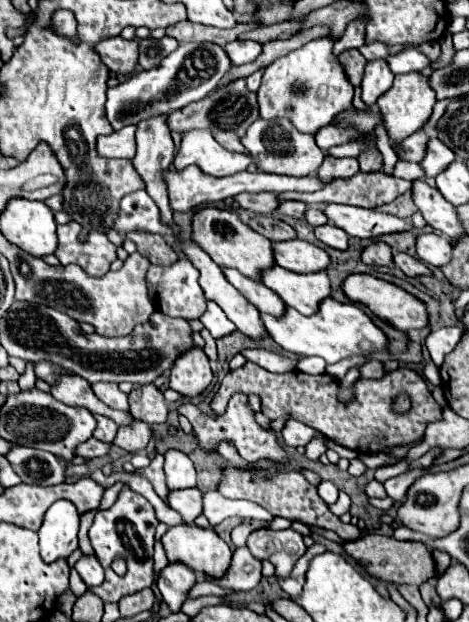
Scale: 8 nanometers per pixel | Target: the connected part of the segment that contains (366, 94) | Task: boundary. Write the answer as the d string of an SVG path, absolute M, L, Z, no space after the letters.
M371 61L365 67L365 75L361 81L361 99L365 105L375 105L377 99L389 91L393 85L393 73L387 65L387 61Z

